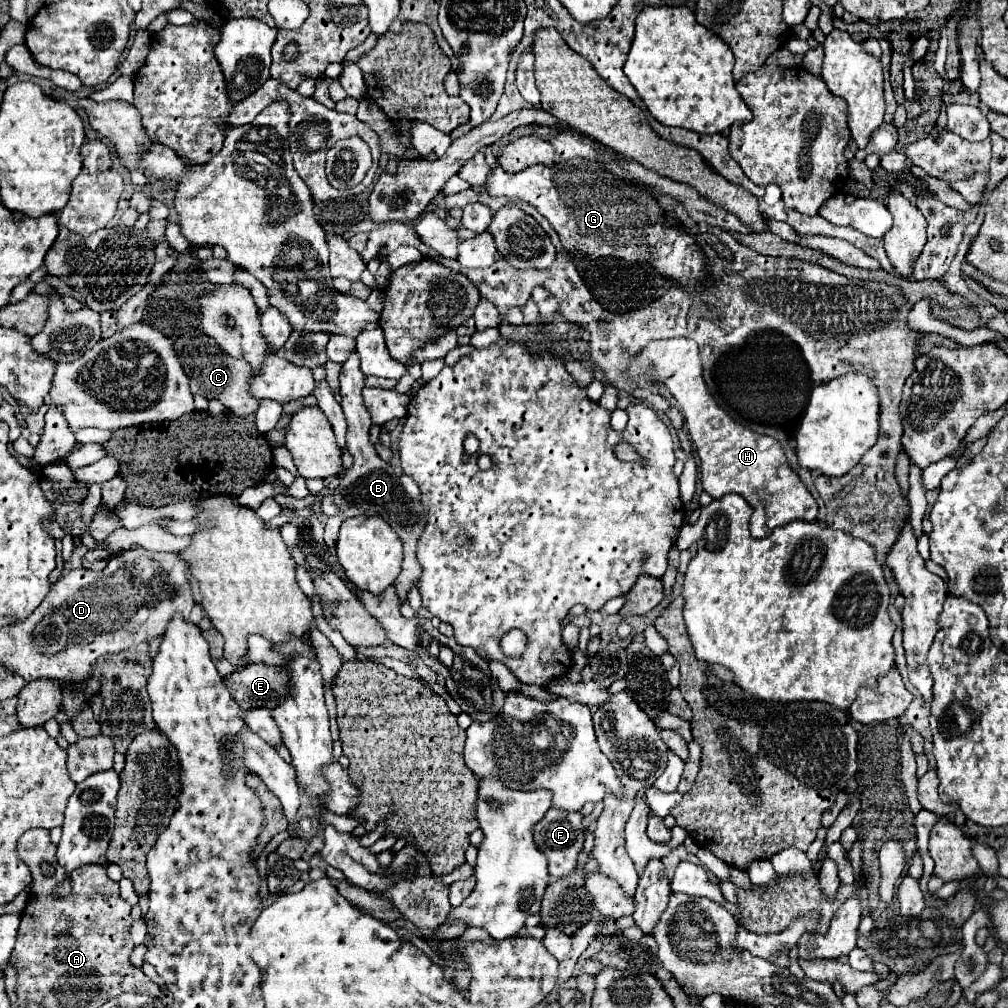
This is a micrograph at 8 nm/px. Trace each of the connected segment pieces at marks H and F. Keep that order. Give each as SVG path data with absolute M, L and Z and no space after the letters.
M675 337L675 339L665 339L665 341L651 341L645 351L641 351L629 365L629 373L631 375L651 375L655 381L661 381L677 399L679 409L685 417L691 441L695 445L695 451L699 455L701 483L704 491L707 491L713 499L723 497L727 493L739 493L743 495L751 507L755 509L753 517L751 517L751 535L757 539L769 537L771 531L775 527L783 527L787 523L791 523L793 519L803 519L803 521L815 521L817 517L817 501L813 499L813 495L807 491L807 487L803 485L803 481L799 479L799 475L791 469L783 447L779 441L775 441L769 435L757 435L745 427L741 427L739 423L735 423L733 419L729 419L729 415L725 415L725 411L715 403L713 395L709 395L709 389L703 381L703 363L699 359L699 347L693 339L685 339L685 337Z
M547 811L545 819L535 825L535 841L549 859L551 879L567 877L577 867L577 855L583 849L587 829L581 833L581 817L571 811Z

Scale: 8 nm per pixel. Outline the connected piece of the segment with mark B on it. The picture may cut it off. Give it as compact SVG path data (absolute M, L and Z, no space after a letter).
M353 351L349 355L349 359L343 363L341 369L341 407L347 419L347 449L353 455L355 463L351 469L347 469L341 477L339 477L339 487L335 489L335 503L339 509L347 509L347 507L359 507L363 511L371 511L377 513L379 517L385 519L385 523L389 523L397 535L401 537L403 543L403 567L399 577L395 579L393 587L395 593L399 597L399 605L407 603L407 593L411 591L411 587L419 587L419 577L421 577L421 565L417 563L417 539L421 537L421 531L425 529L425 507L419 501L413 501L409 495L405 495L399 477L395 475L395 471L391 469L391 465L387 461L383 461L371 439L369 439L369 429L371 429L371 419L361 395L361 389L365 387L365 375L359 369L359 355Z

